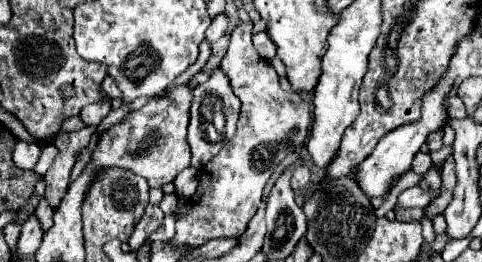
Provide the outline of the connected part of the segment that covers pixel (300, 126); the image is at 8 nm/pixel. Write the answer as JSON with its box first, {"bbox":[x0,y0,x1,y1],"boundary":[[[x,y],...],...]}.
{"bbox":[171,22,313,246],"boundary":[[[253,22],[237,24],[231,34],[231,44],[221,60],[221,70],[229,78],[235,96],[241,100],[237,132],[225,148],[203,166],[199,188],[193,200],[189,200],[187,216],[175,224],[177,234],[171,244],[203,246],[211,238],[243,234],[261,204],[263,188],[277,164],[309,138],[313,124],[309,104],[297,94],[289,94],[281,88],[273,64],[255,52],[251,44],[251,28]]]}

